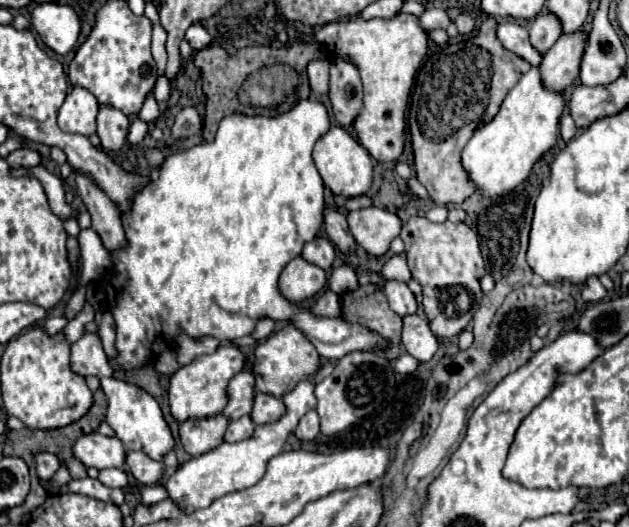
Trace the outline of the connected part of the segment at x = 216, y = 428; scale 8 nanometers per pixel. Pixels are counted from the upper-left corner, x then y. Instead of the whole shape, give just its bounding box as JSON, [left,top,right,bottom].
[180,413,228,457]

